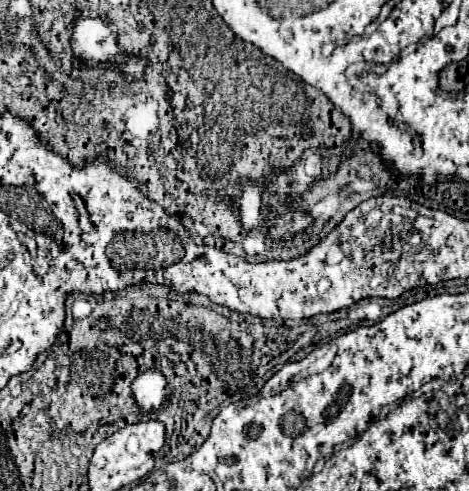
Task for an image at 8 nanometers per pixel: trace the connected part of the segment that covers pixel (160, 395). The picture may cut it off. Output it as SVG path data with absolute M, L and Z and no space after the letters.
M149 369L145 373L141 373L133 387L133 395L139 403L139 407L145 413L153 413L157 407L161 407L161 403L165 403L167 395L169 395L169 387L167 387L167 377L163 373L159 373L157 369Z

